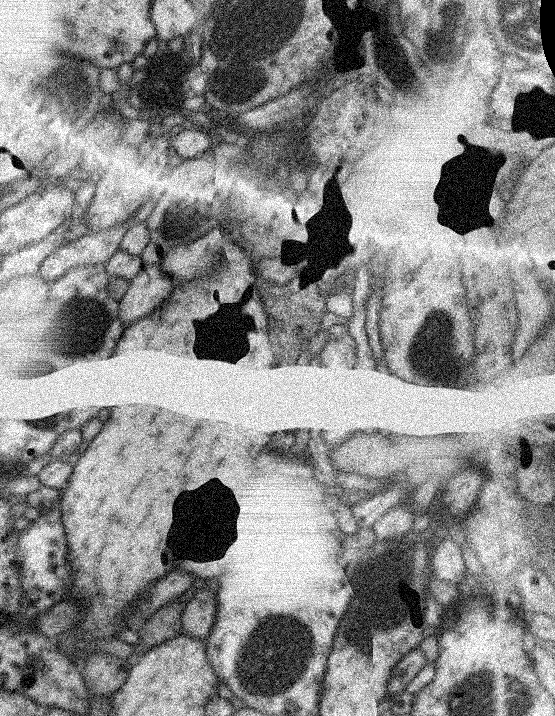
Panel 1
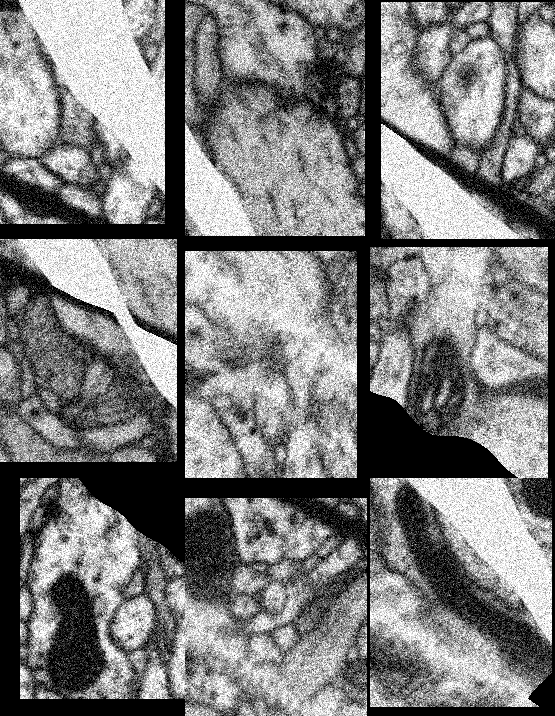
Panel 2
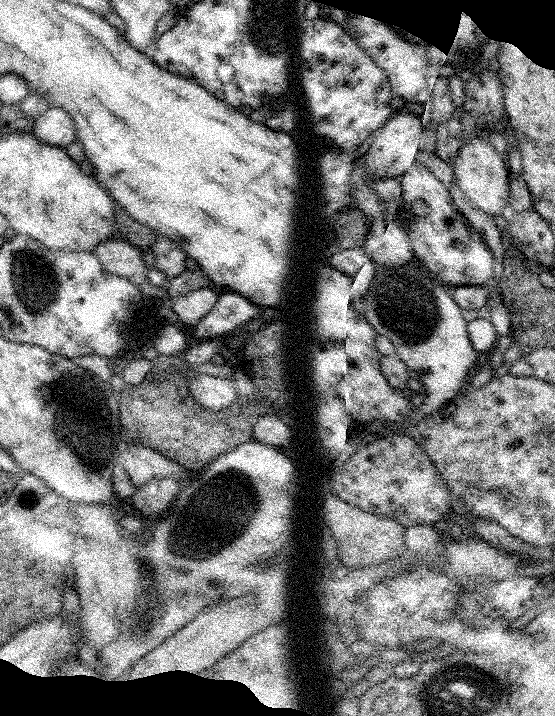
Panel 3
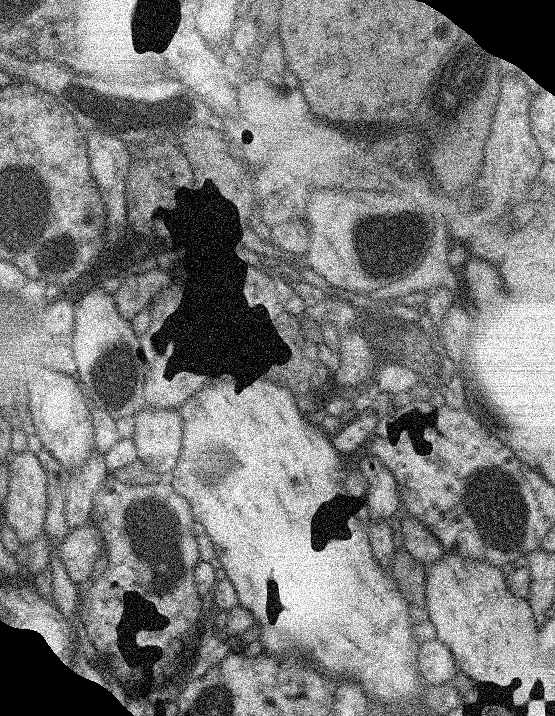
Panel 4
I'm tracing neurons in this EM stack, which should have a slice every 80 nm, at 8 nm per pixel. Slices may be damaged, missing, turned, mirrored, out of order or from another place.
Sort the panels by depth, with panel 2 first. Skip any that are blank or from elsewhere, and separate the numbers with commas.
2, 1, 4, 3

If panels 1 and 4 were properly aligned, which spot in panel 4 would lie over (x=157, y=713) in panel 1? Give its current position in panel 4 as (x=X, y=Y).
(x=486, y=643)

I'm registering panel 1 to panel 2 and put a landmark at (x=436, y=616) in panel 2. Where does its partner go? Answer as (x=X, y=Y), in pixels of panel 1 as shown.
(x=389, y=9)

